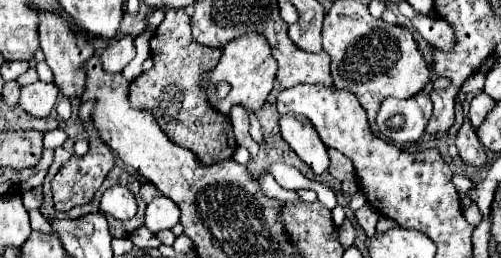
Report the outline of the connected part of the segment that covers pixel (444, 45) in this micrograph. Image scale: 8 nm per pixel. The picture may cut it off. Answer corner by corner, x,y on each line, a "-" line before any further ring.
414,17
412,19
412,27
434,47
442,49
442,51
450,51
450,47
454,45
454,35
452,35
452,27
442,21
442,19
432,19
432,17

